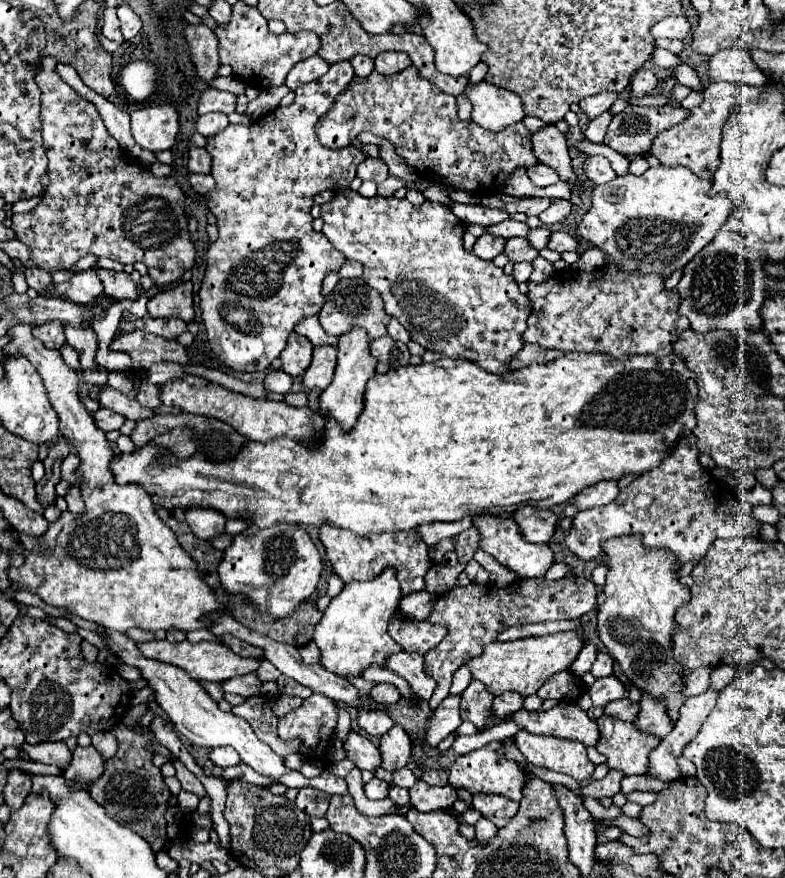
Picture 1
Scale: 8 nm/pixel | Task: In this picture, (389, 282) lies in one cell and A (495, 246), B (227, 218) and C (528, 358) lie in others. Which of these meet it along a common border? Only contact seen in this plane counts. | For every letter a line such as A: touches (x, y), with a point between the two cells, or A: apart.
A: touches (481, 258)
B: touches (333, 245)
C: touches (512, 356)

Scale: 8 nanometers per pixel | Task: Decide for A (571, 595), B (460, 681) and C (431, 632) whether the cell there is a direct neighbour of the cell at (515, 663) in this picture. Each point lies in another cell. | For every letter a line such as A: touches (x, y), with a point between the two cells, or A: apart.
A: touches (481, 651)
B: touches (469, 671)
C: apart

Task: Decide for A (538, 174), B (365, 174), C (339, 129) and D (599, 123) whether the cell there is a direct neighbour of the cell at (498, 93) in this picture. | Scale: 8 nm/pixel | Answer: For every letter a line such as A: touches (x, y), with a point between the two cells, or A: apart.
A: apart
B: apart
C: touches (493, 130)
D: apart

